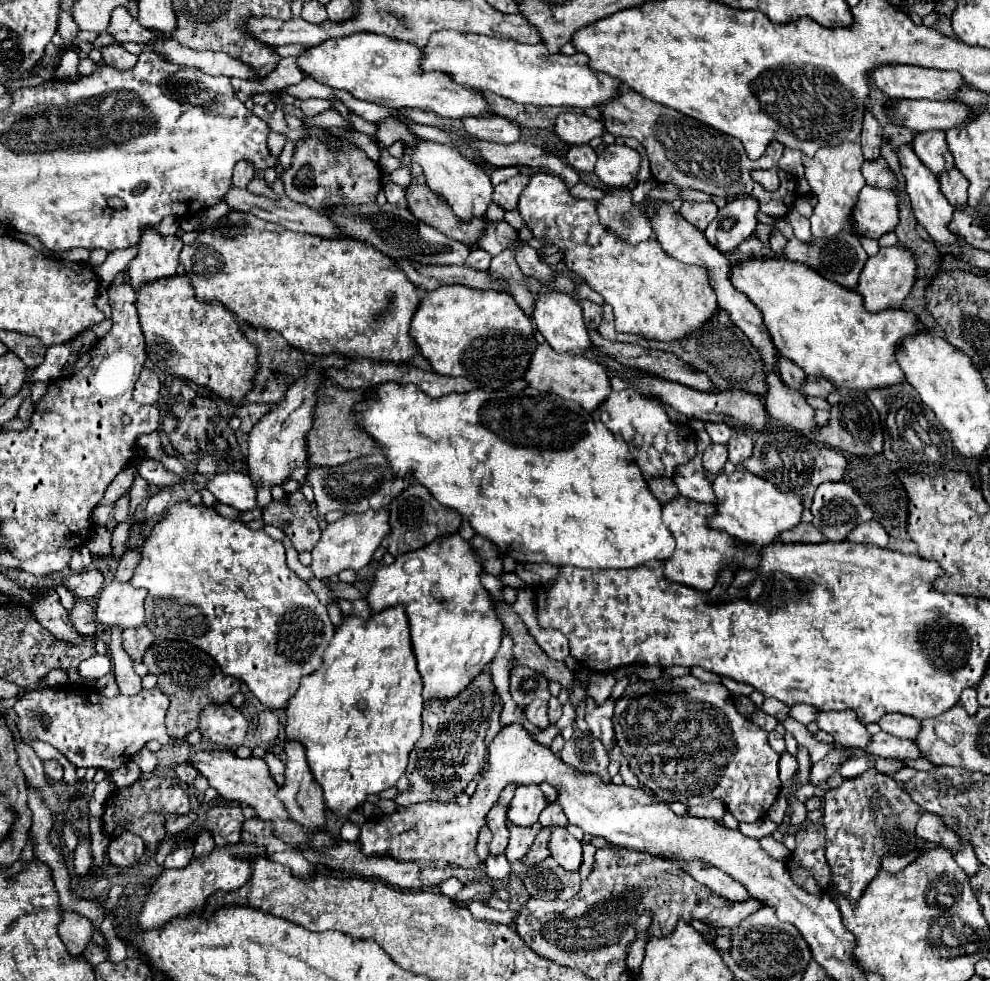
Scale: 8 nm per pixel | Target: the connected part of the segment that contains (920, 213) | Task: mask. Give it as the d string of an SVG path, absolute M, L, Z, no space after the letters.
M903 145L899 147L897 151L897 157L899 157L899 165L901 165L901 173L905 177L905 191L911 199L911 207L913 207L913 213L915 213L915 219L919 221L919 225L923 225L927 229L927 233L933 237L933 241L937 245L941 243L957 243L961 239L955 239L955 235L951 235L947 231L947 219L951 219L953 215L953 207L951 203L947 201L947 197L941 193L939 189L939 179L935 177L935 173L931 173L927 167L923 167L923 161L919 157L915 157L915 151L911 145Z

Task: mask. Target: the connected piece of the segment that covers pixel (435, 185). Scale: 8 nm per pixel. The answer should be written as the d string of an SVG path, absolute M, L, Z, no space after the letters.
M419 139L415 149L411 147L405 147L405 153L411 161L419 163L421 169L423 169L423 175L427 179L427 187L433 191L433 193L439 193L453 209L453 213L469 223L473 217L479 217L483 219L485 213L487 213L487 207L491 203L491 195L493 195L493 185L489 181L489 175L477 167L475 163L463 159L457 151L453 151L451 147L447 145L439 145L439 143L431 143L427 139Z

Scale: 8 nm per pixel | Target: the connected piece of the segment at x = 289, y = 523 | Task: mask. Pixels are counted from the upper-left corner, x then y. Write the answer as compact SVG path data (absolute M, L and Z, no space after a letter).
M301 491L285 495L281 501L271 501L261 511L263 511L263 521L267 525L279 527L285 535L289 535L293 547L299 553L311 551L319 541L321 529L315 517L311 515L311 507Z

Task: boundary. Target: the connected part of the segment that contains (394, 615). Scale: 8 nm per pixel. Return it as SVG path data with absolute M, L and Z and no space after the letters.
M401 605L373 613L369 619L355 615L341 619L323 653L323 667L313 675L303 677L299 691L291 697L285 725L287 739L299 739L303 743L311 773L323 789L327 807L335 815L347 817L367 795L393 787L405 773L409 751L421 737L421 693L423 683L411 645L409 621Z

